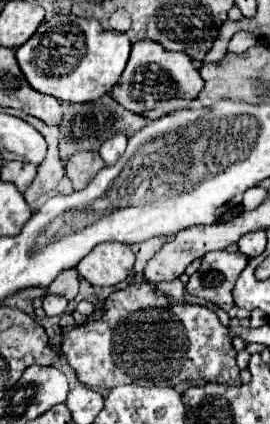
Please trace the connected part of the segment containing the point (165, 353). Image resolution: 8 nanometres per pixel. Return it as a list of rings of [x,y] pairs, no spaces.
[[[142,281],[110,293],[104,307],[100,319],[88,319],[84,325],[64,331],[62,355],[84,385],[96,389],[128,383],[176,387],[182,381],[206,381],[208,361],[212,383],[240,385],[230,331],[206,305],[176,303],[152,283]]]

